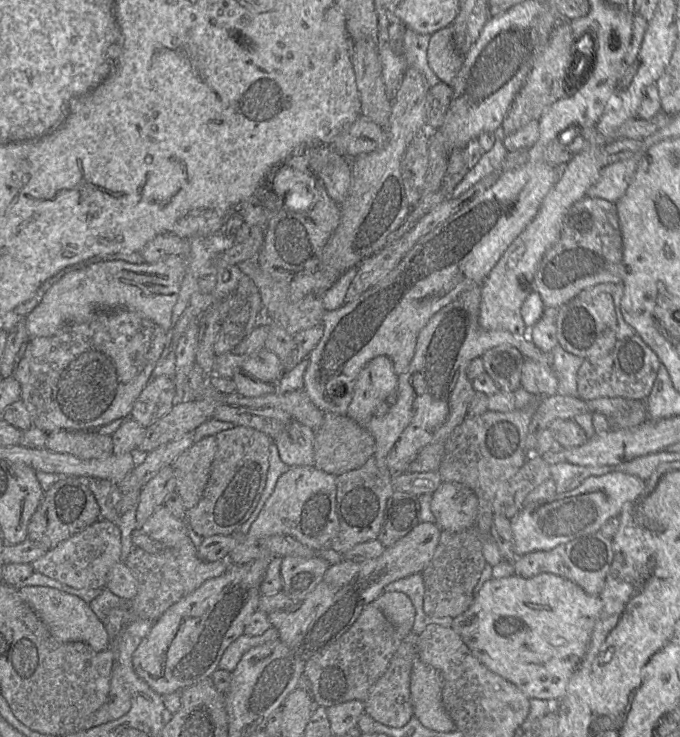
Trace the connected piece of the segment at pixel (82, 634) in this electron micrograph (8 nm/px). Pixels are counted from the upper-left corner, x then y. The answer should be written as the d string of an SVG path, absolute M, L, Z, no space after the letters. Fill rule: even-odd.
M26 586L18 593L44 622L51 635L60 642L83 642L95 651L110 648L110 640L103 623L91 610L88 603L81 598L44 586Z

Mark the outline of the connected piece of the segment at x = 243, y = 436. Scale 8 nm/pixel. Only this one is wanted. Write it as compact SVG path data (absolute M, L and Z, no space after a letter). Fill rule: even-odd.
M234 426L215 435L216 452L208 482L198 503L187 510L186 524L205 538L233 535L248 520L265 488L269 467L269 447L273 440L247 426Z

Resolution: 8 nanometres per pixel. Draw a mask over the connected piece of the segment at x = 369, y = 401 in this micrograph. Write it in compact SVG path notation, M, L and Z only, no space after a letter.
M380 355L370 360L360 371L353 389L353 396L346 416L361 426L366 426L372 418L379 402L396 392L398 376L392 360Z

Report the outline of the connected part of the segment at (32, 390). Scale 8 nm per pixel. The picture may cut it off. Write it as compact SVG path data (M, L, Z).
M118 309L111 311L98 311L89 321L84 323L67 324L53 336L30 339L23 357L15 366L13 377L20 384L20 400L23 401L31 416L32 425L46 432L47 434L63 430L93 431L115 420L129 418L135 401L143 388L152 378L153 369L155 368L155 365L165 347L166 332L167 331L162 327L138 312L129 311L126 309Z

